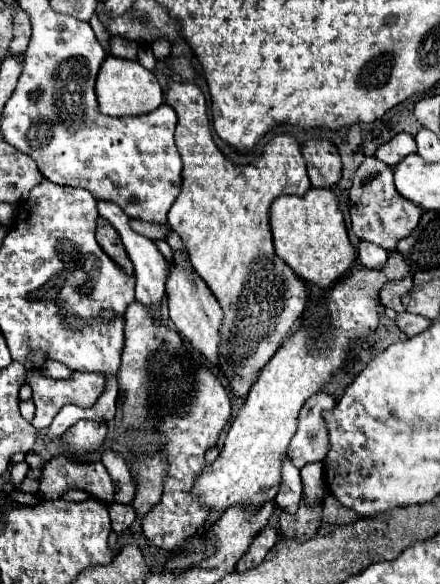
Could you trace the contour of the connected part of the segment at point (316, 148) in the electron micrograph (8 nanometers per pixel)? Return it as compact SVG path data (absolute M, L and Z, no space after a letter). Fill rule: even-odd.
M309 139L303 145L313 187L331 187L341 179L341 159L329 139Z

